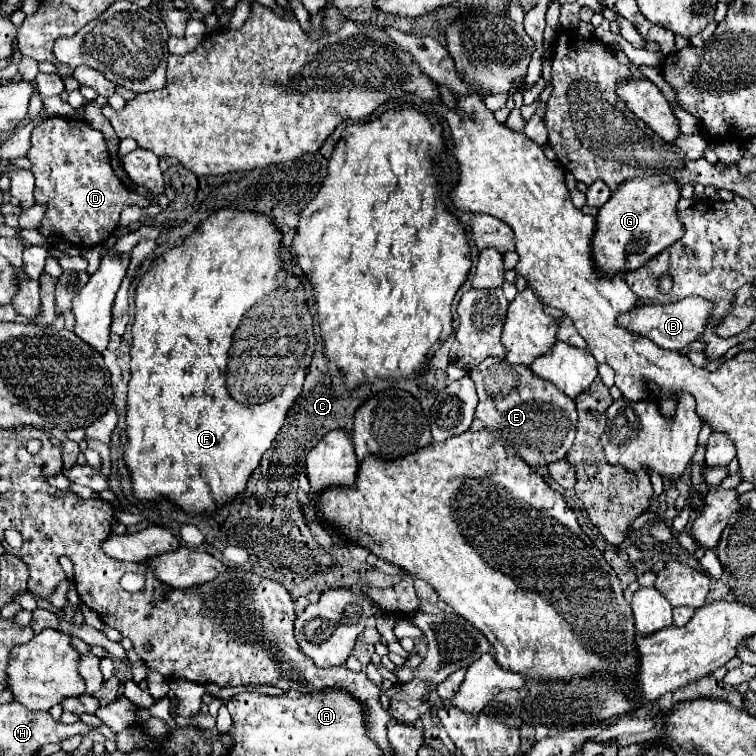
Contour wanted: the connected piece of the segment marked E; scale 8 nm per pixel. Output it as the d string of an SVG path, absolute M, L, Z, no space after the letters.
M486 358L470 370L470 378L480 398L476 418L498 434L500 440L508 442L532 468L548 466L568 454L576 434L576 406L552 382L538 378L528 366L510 364L500 358Z

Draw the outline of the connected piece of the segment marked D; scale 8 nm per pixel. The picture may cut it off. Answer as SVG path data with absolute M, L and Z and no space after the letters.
M56 116L56 118L48 118L48 120L40 122L32 130L32 146L28 150L28 160L32 162L30 172L36 178L34 198L38 204L46 204L46 214L38 226L42 236L54 234L54 236L68 240L74 246L76 246L76 236L78 236L80 248L94 248L94 246L102 244L106 240L106 236L110 236L116 230L118 218L120 218L120 212L124 210L124 206L140 206L140 208L150 206L148 198L132 192L128 186L124 186L120 182L120 178L114 174L114 170L110 166L110 156L108 156L102 132L90 128L90 124L84 120Z

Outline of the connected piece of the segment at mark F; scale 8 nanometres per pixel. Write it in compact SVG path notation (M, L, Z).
M238 208L230 210L216 210L212 212L200 228L188 236L180 246L172 248L170 252L162 254L158 260L152 262L150 270L144 274L136 288L136 316L132 324L132 350L130 350L130 382L128 382L128 402L126 402L126 446L124 446L124 462L128 474L132 478L132 496L136 500L158 502L170 500L180 510L192 516L212 514L224 504L232 502L238 494L244 492L248 478L258 468L262 454L272 446L278 430L286 420L286 412L294 404L294 400L302 392L304 382L304 368L312 362L312 352L316 346L314 330L312 330L312 316L308 308L306 292L298 278L290 278L280 262L278 248L280 248L282 232L270 222L268 216L242 212Z

